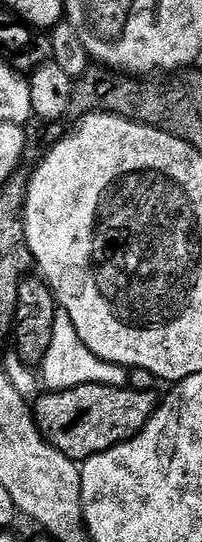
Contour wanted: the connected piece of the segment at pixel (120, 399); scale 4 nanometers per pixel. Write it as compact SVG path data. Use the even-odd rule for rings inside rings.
M117 383L65 387L62 393L47 393L37 401L33 413L37 416L36 428L50 444L54 445L70 461L84 463L89 457L114 449L125 441L136 437L148 421L154 420L157 397L145 389L120 389Z

